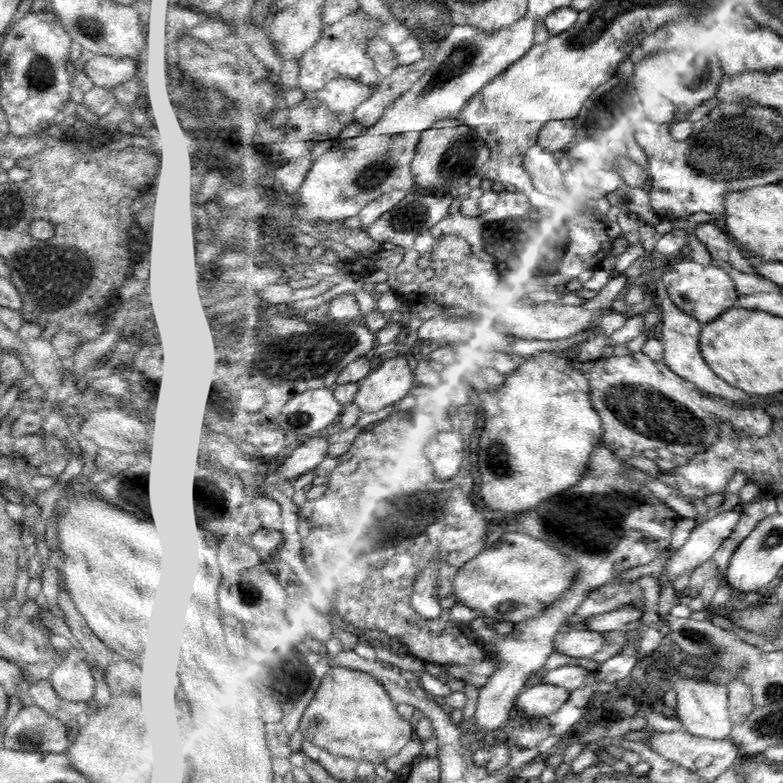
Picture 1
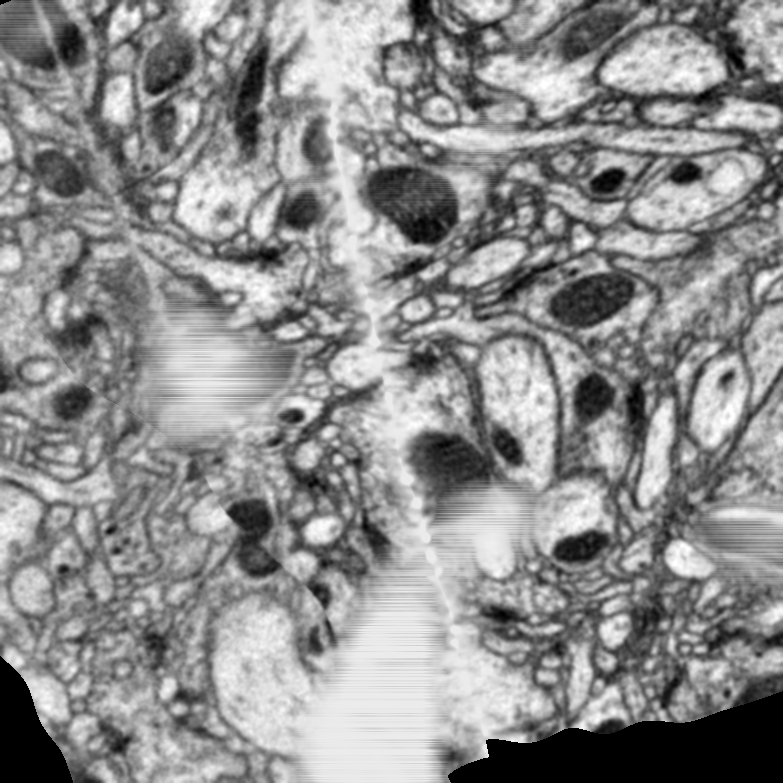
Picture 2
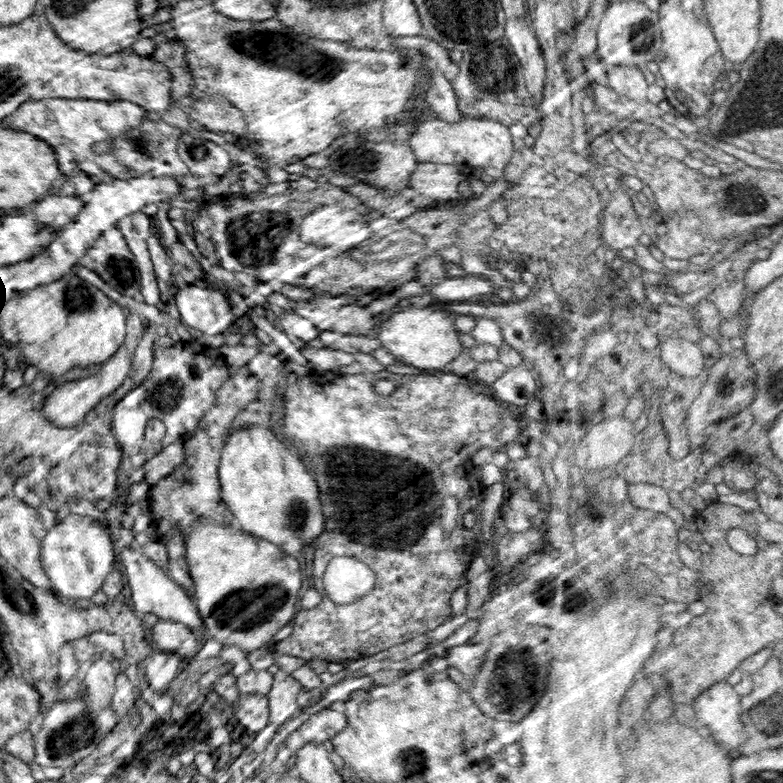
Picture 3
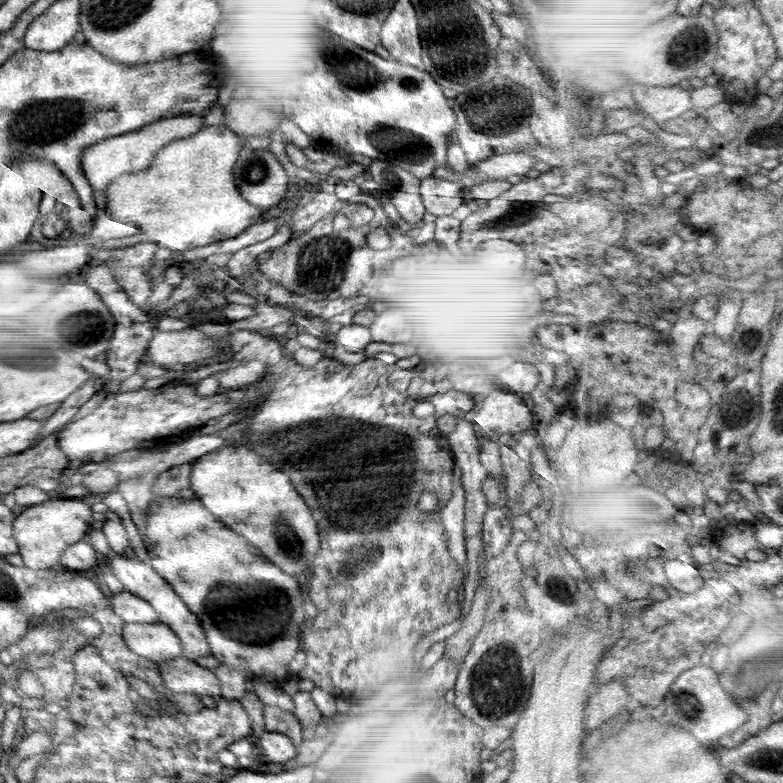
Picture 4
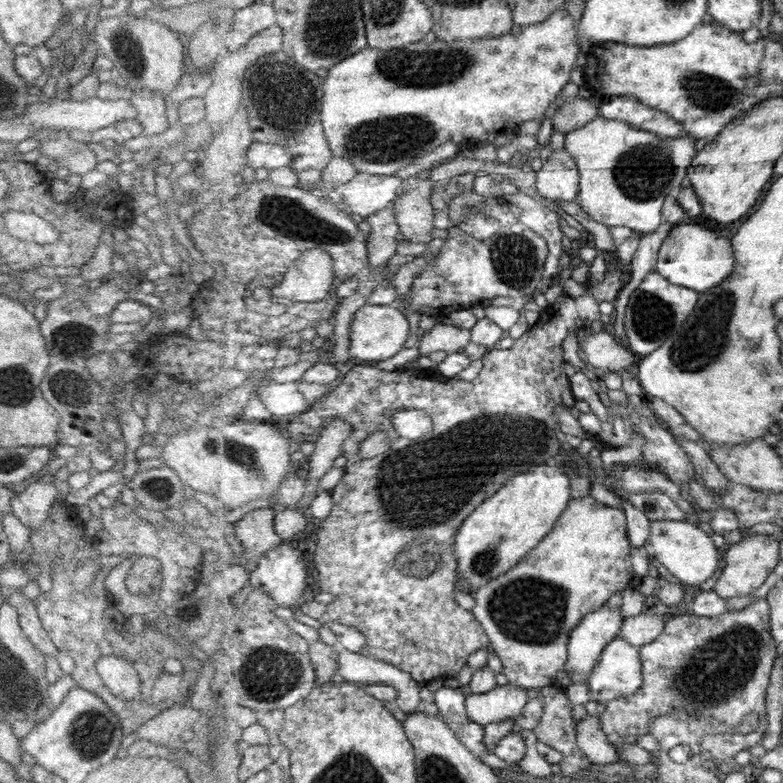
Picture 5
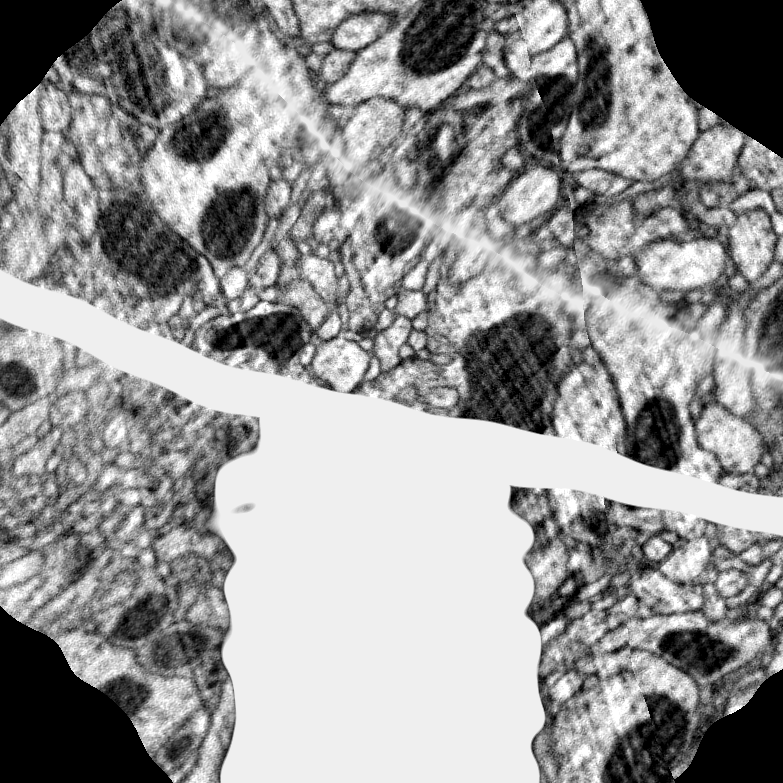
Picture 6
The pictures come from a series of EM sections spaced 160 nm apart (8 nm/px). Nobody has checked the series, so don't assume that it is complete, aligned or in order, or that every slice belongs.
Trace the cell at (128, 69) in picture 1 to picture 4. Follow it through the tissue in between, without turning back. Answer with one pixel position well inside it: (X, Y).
(664, 104)

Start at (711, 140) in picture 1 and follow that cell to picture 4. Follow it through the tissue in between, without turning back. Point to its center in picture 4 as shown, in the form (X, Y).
(117, 156)

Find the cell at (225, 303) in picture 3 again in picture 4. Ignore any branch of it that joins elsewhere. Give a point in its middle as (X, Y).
(180, 347)

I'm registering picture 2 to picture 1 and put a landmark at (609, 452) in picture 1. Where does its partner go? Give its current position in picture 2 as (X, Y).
(562, 367)

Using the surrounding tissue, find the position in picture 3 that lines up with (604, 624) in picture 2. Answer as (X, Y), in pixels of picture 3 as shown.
(258, 692)

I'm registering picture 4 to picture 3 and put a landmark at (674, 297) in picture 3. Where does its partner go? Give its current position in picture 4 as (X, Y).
(705, 315)

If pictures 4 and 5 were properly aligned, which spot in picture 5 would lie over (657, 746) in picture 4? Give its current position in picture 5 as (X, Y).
(122, 768)

